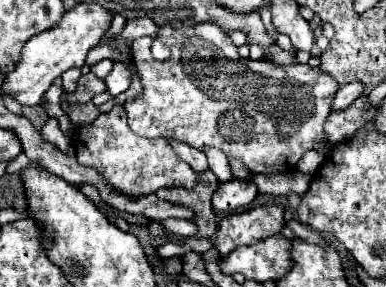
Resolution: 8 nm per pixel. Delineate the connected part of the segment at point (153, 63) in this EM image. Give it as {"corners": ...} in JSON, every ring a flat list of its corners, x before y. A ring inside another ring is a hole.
{"corners":[[212,22,188,26,182,30,164,26,160,38,170,48,170,60,158,62,150,54,150,36,136,38,132,42,132,60,138,70,140,82,144,86,142,96,124,104,128,114,128,126,134,134,144,138,168,136,182,140,192,148,206,150,210,146,220,148,228,158,242,160,246,170,254,174,282,174,294,172,298,160,306,150,314,150,318,144,328,142,324,134,324,122,330,116,328,106,338,90,338,84,330,76,322,74,320,68,310,68,308,64,272,64,266,60,240,58,238,48,224,28]]}

